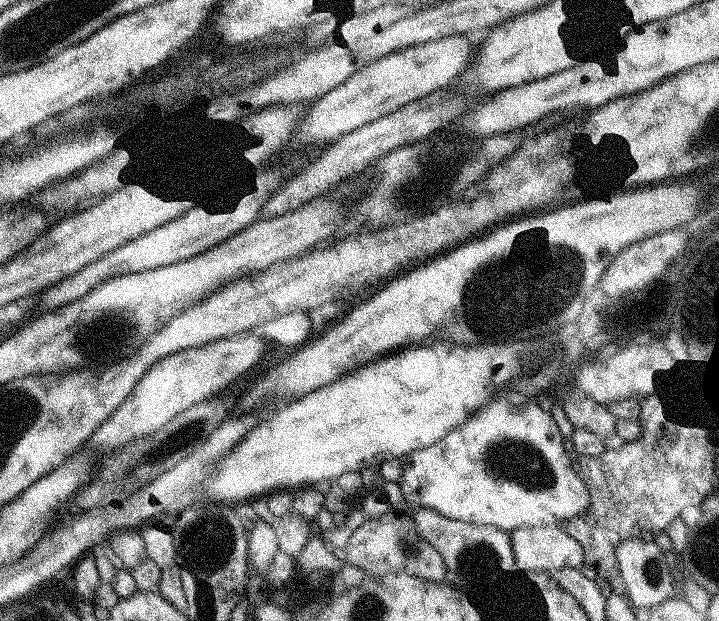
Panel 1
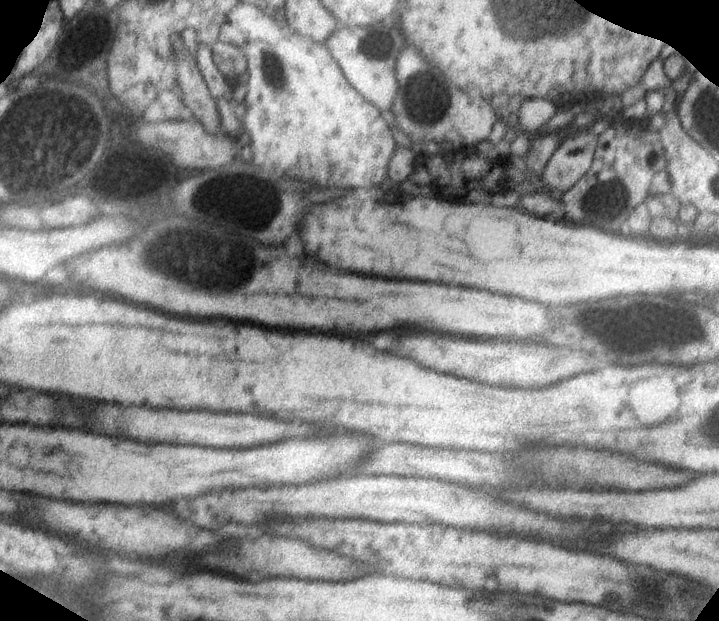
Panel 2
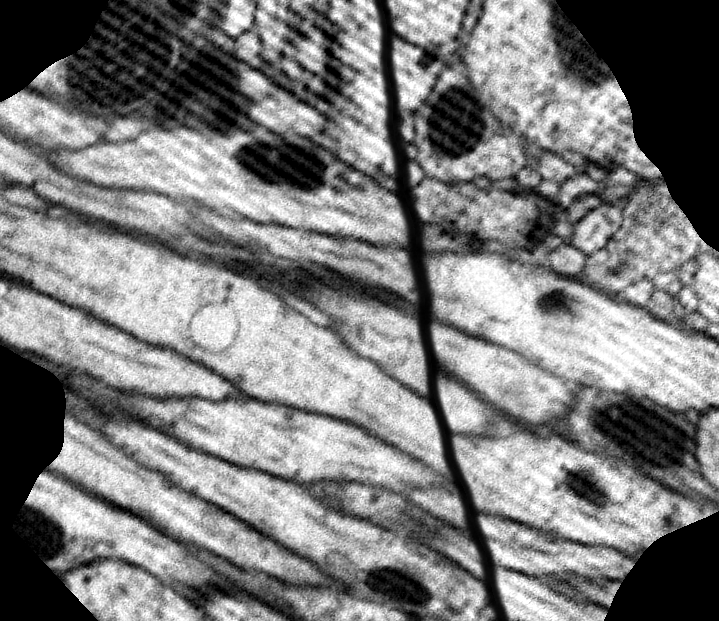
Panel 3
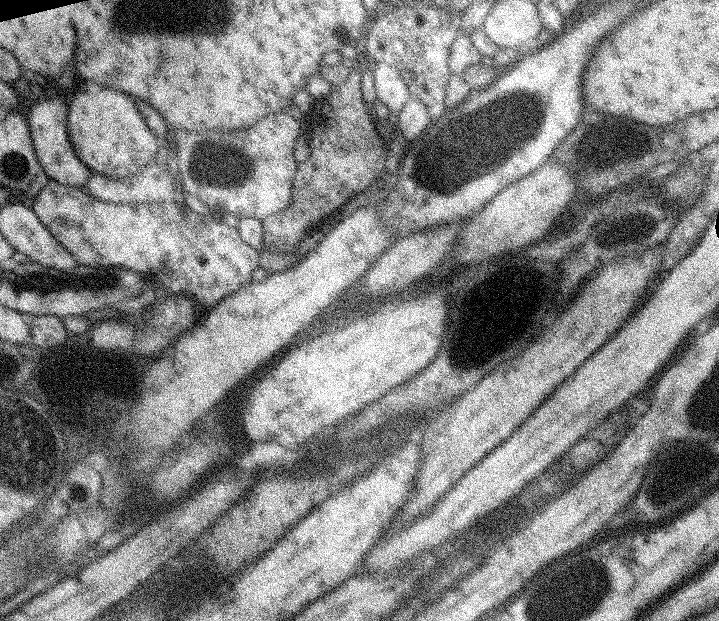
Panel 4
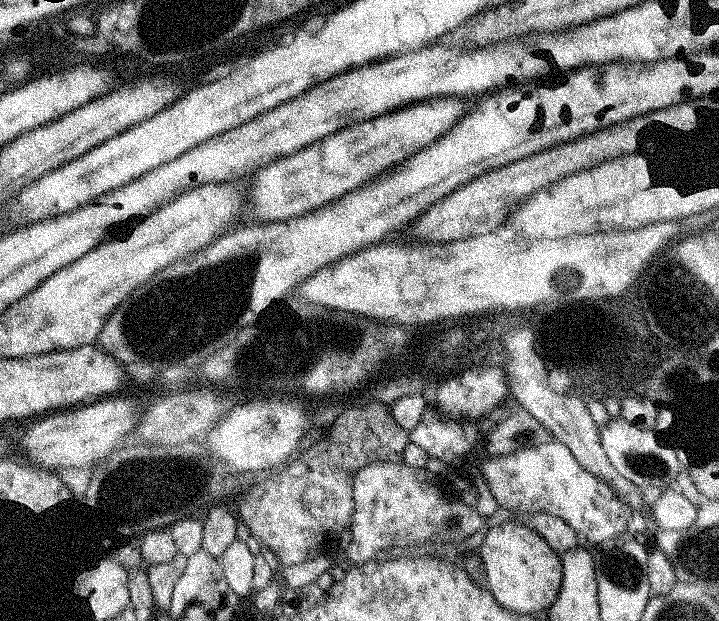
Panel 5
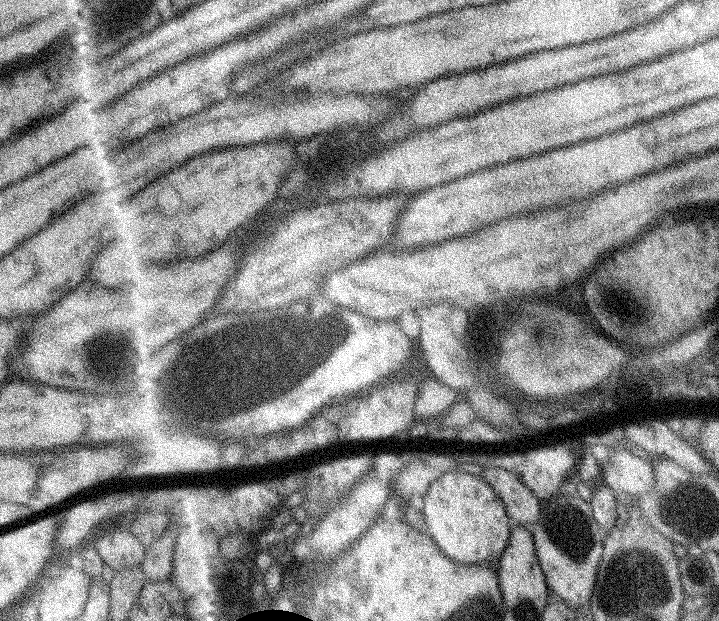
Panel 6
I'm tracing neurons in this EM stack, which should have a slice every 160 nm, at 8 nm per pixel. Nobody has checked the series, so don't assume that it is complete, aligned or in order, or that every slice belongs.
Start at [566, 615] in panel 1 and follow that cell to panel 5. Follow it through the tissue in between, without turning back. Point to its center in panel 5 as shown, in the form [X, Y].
[525, 574]

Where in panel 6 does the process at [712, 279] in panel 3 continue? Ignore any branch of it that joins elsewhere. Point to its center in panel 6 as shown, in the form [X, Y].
[63, 600]

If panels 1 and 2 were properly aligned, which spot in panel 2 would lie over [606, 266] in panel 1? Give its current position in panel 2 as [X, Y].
[112, 231]

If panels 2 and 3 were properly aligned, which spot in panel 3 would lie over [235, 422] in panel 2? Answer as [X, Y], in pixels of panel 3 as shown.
[211, 374]

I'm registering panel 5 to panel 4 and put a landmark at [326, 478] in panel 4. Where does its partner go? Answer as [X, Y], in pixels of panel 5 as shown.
[399, 193]

